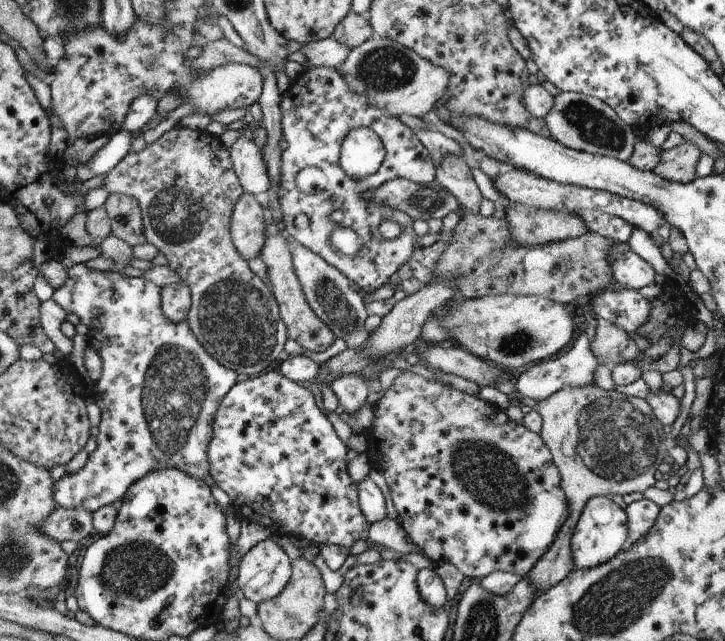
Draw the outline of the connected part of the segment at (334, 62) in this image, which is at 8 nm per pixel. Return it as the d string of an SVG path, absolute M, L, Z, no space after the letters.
M328 38L311 42L299 50L306 58L308 68L335 68L337 69L351 51L346 44L340 44L336 38Z

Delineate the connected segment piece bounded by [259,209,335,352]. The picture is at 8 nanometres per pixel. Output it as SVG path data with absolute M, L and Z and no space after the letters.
M266 209L266 242L264 242L264 248L262 248L259 257L268 267L271 289L276 302L278 302L280 316L287 326L288 339L296 340L300 346L312 350L312 352L324 352L334 343L335 336L310 308L304 296L302 285L294 272L292 256L288 250L288 244L286 244L287 235L280 230L280 226L276 222L271 221L268 214Z

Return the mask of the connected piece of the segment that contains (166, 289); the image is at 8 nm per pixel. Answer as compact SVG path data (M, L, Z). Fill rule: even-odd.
M178 283L163 286L161 290L161 306L164 316L174 324L187 320L192 298L190 288L184 283Z

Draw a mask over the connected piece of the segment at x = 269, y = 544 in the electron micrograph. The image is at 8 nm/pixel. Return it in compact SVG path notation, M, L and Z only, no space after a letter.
M272 539L250 548L238 568L237 593L255 604L278 596L291 577L291 560Z

